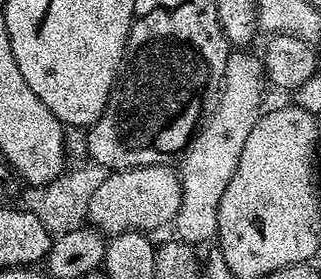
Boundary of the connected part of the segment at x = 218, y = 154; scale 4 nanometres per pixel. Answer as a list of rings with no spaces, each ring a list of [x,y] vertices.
[[[249,50],[230,51],[221,99],[217,101],[208,119],[200,125],[199,131],[189,141],[180,157],[181,205],[172,223],[172,227],[177,228],[176,239],[197,246],[200,245],[200,240],[212,241],[216,237],[219,202],[223,198],[223,190],[227,190],[239,166],[247,134],[251,134],[257,117],[262,115],[261,95],[264,94],[265,88],[267,89],[267,84],[263,79],[262,57],[252,56]]]

